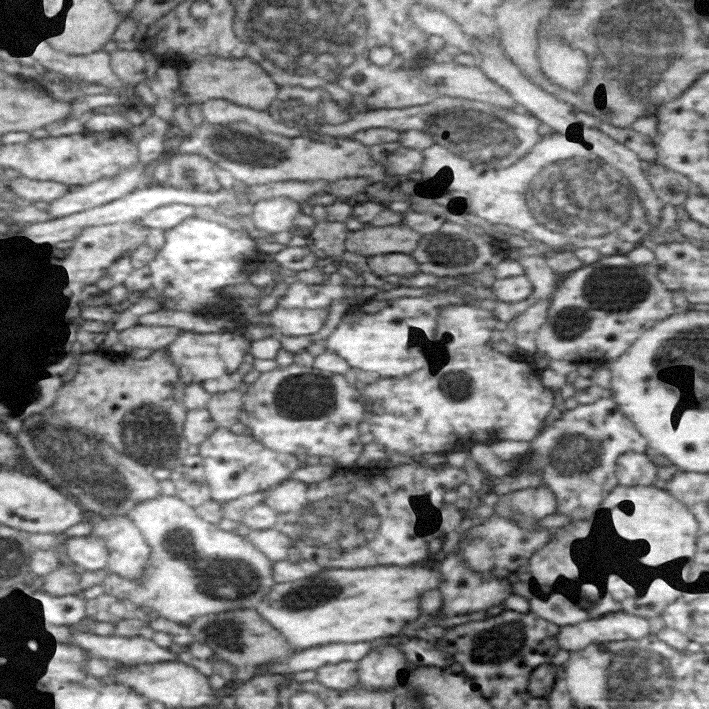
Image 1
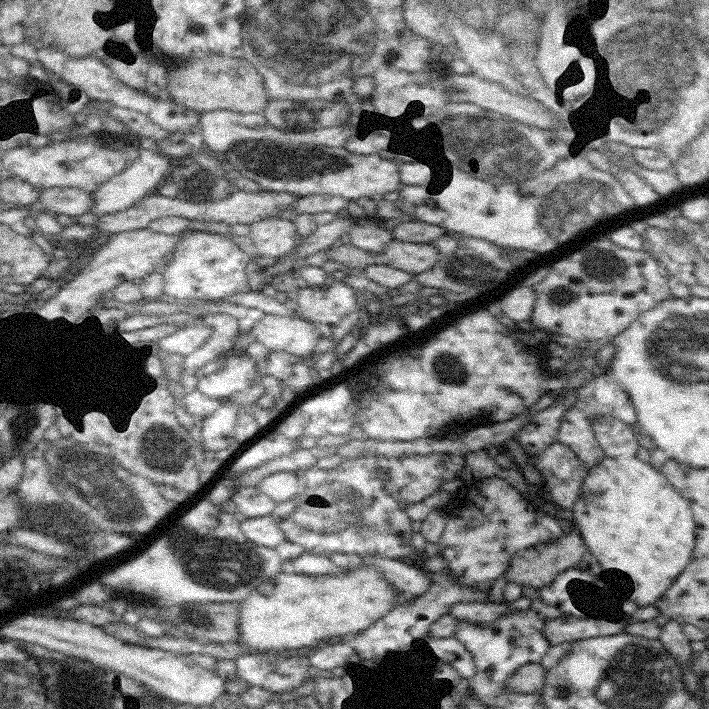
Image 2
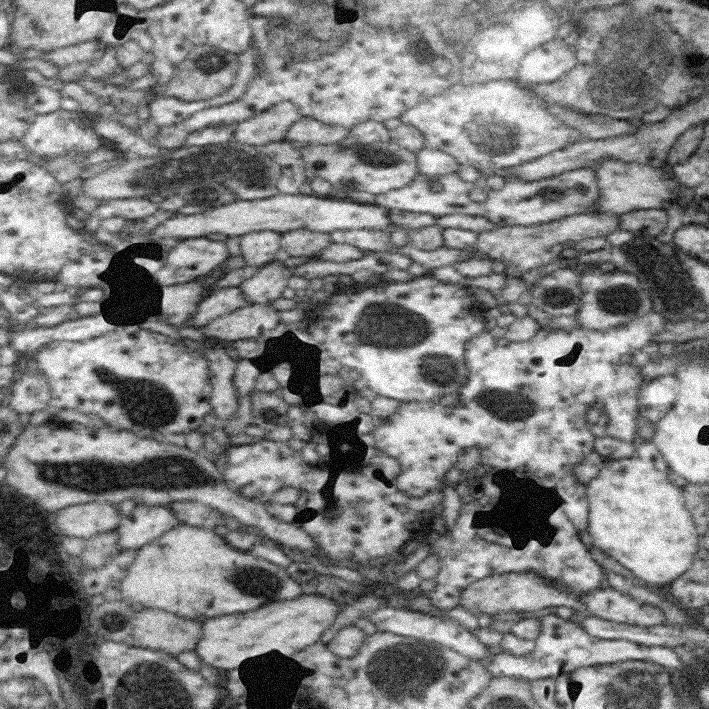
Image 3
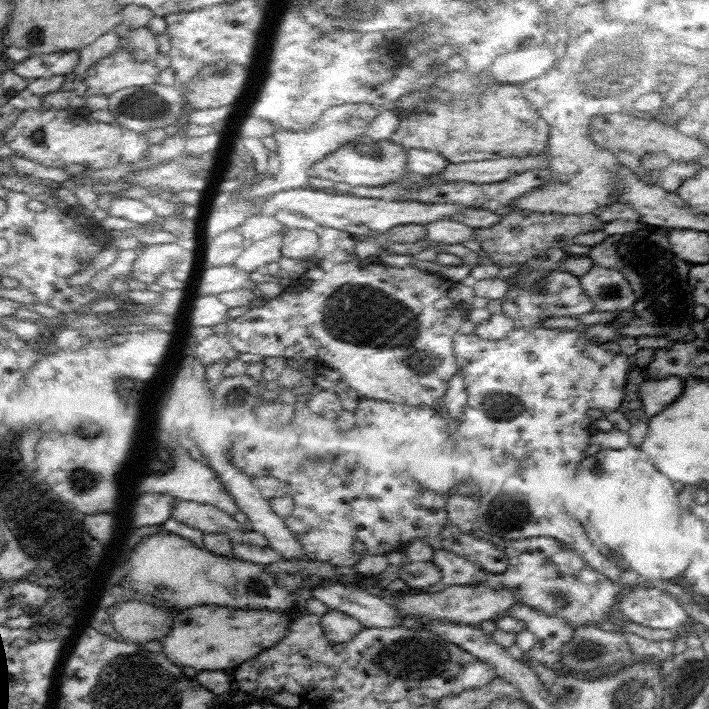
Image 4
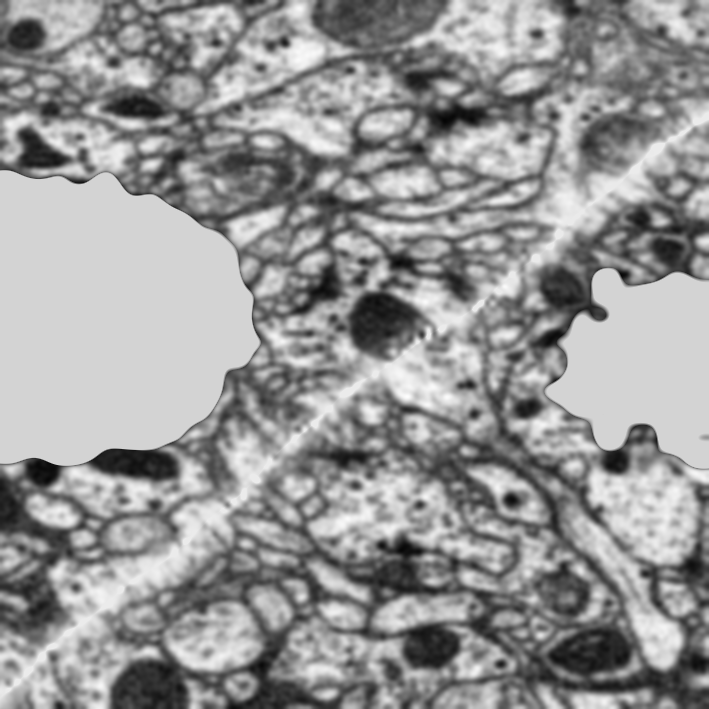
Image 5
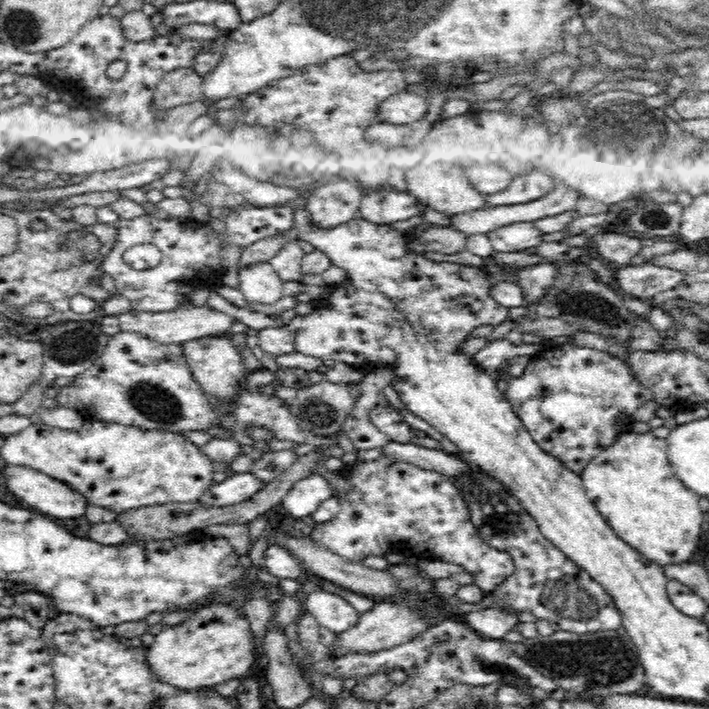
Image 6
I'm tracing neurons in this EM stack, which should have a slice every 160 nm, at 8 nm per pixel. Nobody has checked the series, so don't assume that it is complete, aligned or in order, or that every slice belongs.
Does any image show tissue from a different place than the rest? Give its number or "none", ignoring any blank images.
none

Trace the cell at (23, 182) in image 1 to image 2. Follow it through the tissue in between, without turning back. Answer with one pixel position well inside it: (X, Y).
(71, 202)

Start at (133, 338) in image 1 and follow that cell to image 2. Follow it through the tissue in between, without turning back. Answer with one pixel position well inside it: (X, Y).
(183, 343)

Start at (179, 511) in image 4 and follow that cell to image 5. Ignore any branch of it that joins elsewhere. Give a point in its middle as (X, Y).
(271, 533)

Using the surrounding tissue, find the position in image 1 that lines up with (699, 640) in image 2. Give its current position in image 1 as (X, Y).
(702, 645)

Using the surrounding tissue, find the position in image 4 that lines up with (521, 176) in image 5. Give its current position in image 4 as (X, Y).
(509, 166)

